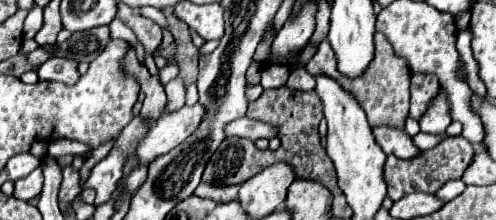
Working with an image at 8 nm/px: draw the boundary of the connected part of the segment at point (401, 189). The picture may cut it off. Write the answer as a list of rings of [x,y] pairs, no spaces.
[[[443,137],[443,141],[427,151],[421,151],[419,157],[411,159],[397,159],[395,155],[387,155],[385,163],[385,183],[387,195],[397,201],[409,193],[435,193],[443,183],[449,179],[461,179],[463,171],[471,163],[475,147],[465,137]]]

